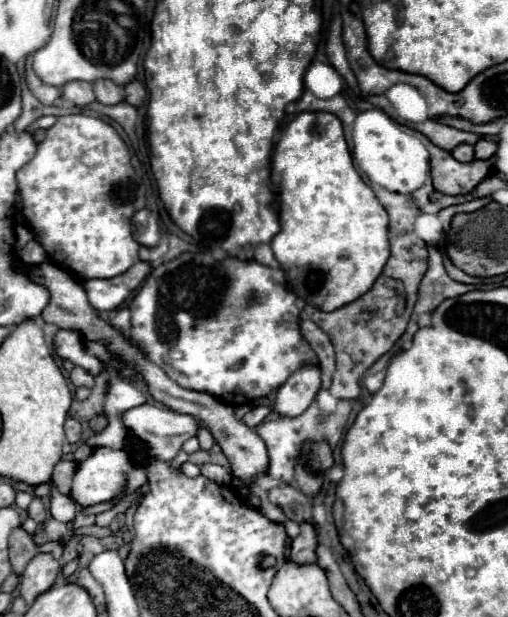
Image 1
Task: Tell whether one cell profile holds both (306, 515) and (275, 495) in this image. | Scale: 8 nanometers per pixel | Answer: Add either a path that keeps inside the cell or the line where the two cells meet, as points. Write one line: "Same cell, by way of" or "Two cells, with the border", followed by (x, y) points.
Same cell, by way of (291, 503)

